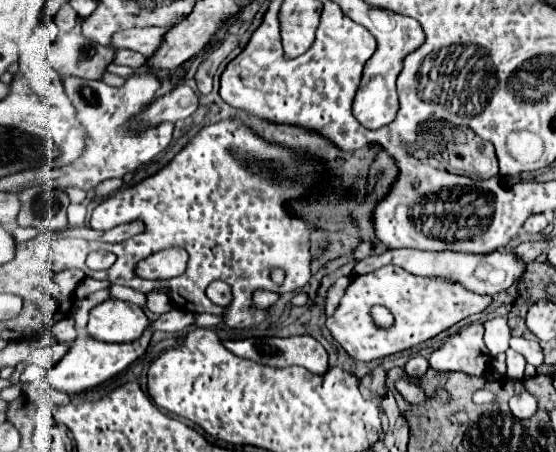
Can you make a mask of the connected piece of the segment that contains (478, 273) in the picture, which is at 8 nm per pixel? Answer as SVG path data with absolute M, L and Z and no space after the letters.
M397 248L397 250L387 250L385 254L379 256L369 256L361 262L357 262L353 276L373 272L381 266L395 264L405 268L407 272L421 276L421 278L443 278L451 282L459 282L463 288L475 294L487 294L495 296L501 290L507 290L513 282L519 280L523 274L523 262L513 254L513 252L489 252L489 254L465 254L465 252L427 252L427 250L415 250L415 248Z

